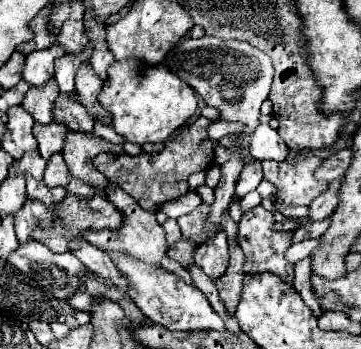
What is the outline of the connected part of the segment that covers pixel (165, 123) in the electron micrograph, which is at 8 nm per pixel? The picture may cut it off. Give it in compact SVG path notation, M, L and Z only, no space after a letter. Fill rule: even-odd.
M114 62L108 68L108 86L98 96L102 108L112 116L112 128L134 144L158 144L168 140L190 116L194 116L198 98L194 90L166 66L144 66L142 62Z

